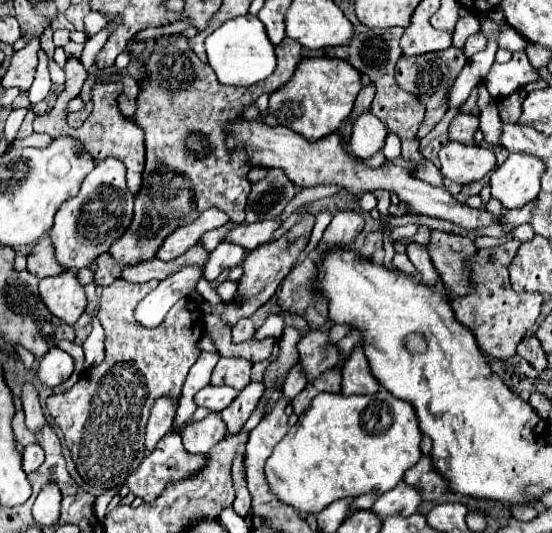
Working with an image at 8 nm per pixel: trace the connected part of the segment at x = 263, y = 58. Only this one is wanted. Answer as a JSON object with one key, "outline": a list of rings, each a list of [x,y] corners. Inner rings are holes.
{"outline":[[[242,15],[226,21],[220,25],[214,33],[210,33],[204,41],[206,55],[208,55],[208,65],[214,69],[218,81],[222,85],[232,85],[232,87],[250,87],[268,75],[272,75],[276,67],[276,55],[274,55],[274,45],[270,43],[264,25],[258,17],[252,15]]]}

